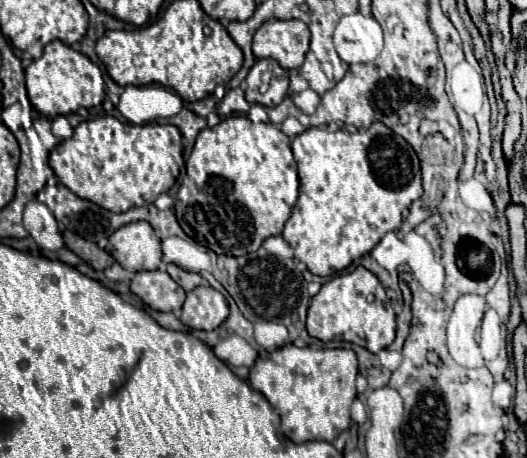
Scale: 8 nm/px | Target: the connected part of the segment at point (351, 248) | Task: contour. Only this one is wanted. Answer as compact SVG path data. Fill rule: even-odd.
M373 122L367 130L355 134L347 130L331 132L325 128L307 128L291 142L291 148L299 172L299 198L285 222L283 238L293 246L297 260L317 276L345 270L351 262L371 252L387 232L401 226L403 210L423 194L421 168L415 150L383 122Z

